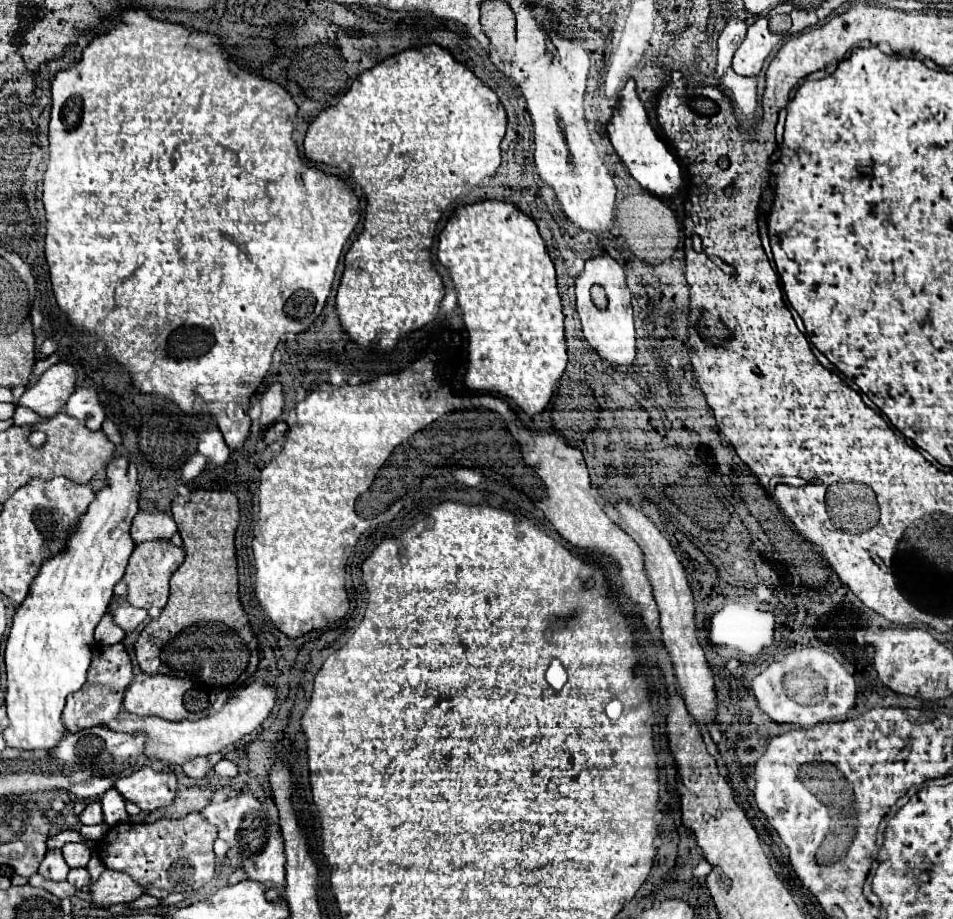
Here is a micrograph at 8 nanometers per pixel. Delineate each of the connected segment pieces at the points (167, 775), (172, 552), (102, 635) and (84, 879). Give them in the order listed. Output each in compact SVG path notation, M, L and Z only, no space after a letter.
M140 767L128 777L116 779L114 789L126 799L136 803L142 811L170 805L176 797L176 777L172 771L154 771Z
M156 539L156 541L146 541L146 543L136 545L134 553L130 555L126 573L124 573L124 579L128 583L130 605L144 607L144 609L150 609L150 607L162 609L168 601L168 581L172 573L182 565L182 561L184 561L184 551L172 545L170 541Z
M106 613L100 623L96 625L96 641L98 643L104 643L104 645L112 645L112 643L120 643L122 637L124 637L124 631L120 627L114 625L110 613Z
M72 869L66 879L70 885L74 885L78 891L82 891L90 883L90 873L86 869Z

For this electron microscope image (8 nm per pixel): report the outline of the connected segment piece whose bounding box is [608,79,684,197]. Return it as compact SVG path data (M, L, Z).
M632 79L626 83L626 87L620 93L620 101L614 109L614 117L608 123L608 137L610 137L616 153L620 155L624 165L628 167L630 175L646 191L650 191L656 197L674 197L678 191L684 189L682 167L676 161L676 157L668 151L666 143L658 137L654 127L650 125L650 119L646 115L642 101L638 99L638 93L636 93Z

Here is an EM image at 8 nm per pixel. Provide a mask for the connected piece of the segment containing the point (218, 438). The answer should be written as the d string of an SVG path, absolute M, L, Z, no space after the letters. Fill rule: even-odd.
M212 427L210 431L200 435L198 453L204 455L208 459L208 463L214 465L214 467L222 467L228 461L228 457L230 457L230 449L224 443L222 433L216 427Z

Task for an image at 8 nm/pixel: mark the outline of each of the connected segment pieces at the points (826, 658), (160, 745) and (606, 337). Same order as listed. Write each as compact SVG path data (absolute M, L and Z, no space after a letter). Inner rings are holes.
M802 647L800 651L786 655L786 659L770 663L752 679L750 687L756 695L760 711L776 723L794 723L796 727L812 727L817 723L847 719L846 715L855 705L857 697L854 676L832 654L816 647ZM840 687L842 693L838 693Z
M252 681L250 685L246 685L236 697L232 697L220 711L198 719L198 721L180 721L180 723L172 723L172 721L164 721L158 717L136 717L136 719L114 719L110 723L104 723L106 729L116 731L116 733L144 733L146 741L144 741L144 755L150 761L164 761L170 765L184 765L186 761L198 757L198 755L210 755L210 753L218 753L224 747L230 747L232 743L236 743L238 739L242 739L244 735L256 731L262 721L270 715L272 707L276 701L276 693L272 687L266 687L264 681Z
M600 255L586 261L586 267L582 275L576 279L576 309L582 321L582 333L584 339L596 353L606 359L612 367L630 367L636 357L636 345L634 345L634 319L632 319L632 307L630 307L630 291L626 287L624 271L622 267L610 257ZM600 285L606 291L608 297L608 309L598 311L590 299L590 287Z

